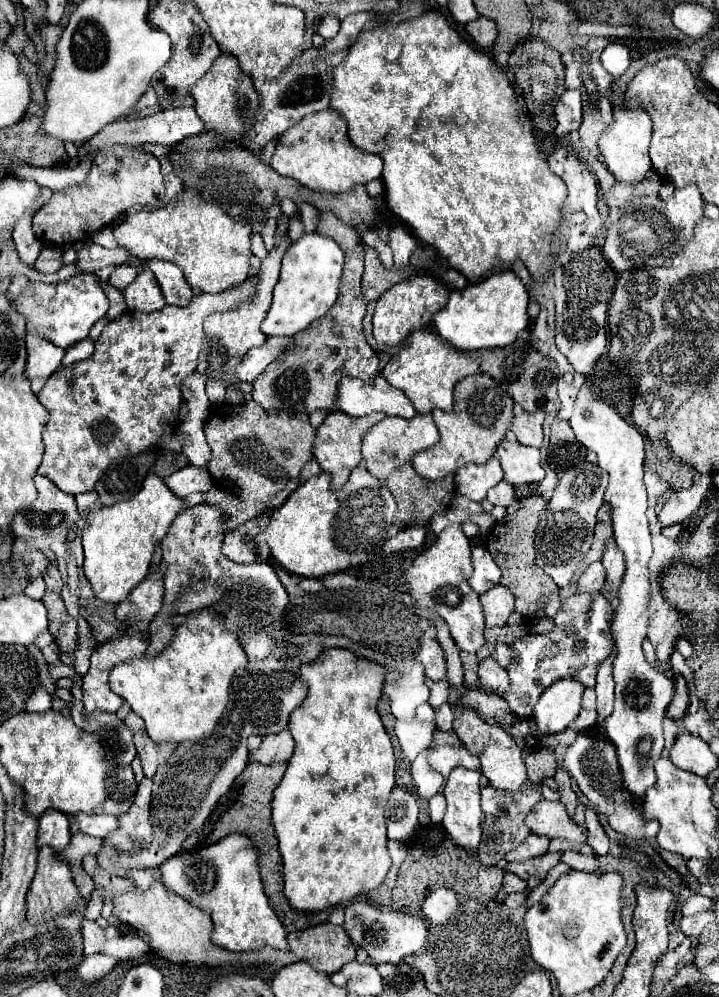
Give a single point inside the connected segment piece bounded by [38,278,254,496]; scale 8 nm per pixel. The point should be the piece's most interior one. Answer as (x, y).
(120, 402)

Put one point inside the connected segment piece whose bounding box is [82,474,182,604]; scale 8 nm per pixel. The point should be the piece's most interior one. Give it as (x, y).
(118, 540)

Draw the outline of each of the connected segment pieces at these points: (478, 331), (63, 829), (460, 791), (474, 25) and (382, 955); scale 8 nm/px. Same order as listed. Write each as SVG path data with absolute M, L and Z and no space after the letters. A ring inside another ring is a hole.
M502 270L480 284L470 284L462 290L454 290L446 308L434 314L434 326L444 340L464 352L510 346L530 324L526 308L528 290L512 270Z
M48 810L40 816L38 846L50 846L54 850L64 850L70 844L70 822L68 816L56 810Z
M456 768L456 770L452 770L452 774L446 780L446 788L444 788L446 792L442 792L448 802L442 826L446 828L446 832L450 834L452 842L458 848L472 850L472 852L478 850L478 842L482 836L482 824L484 824L484 814L480 808L480 782L478 780L480 780L478 772L472 772L466 768Z
M478 18L476 22L468 22L466 30L480 48L490 48L494 44L496 36L498 36L496 24L492 20L488 20L488 18Z
M354 902L346 906L344 912L346 912L346 922L344 922L346 934L356 946L368 952L374 964L380 964L380 962L398 964L404 956L422 952L428 930L426 930L426 922L422 922L420 918L402 914L396 910L380 910L368 902Z

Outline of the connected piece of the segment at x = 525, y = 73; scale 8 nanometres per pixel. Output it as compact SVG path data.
M540 38L524 40L514 48L508 60L508 70L514 72L514 84L522 88L522 98L526 102L526 108L534 120L534 128L538 132L552 132L556 128L554 118L554 106L556 100L566 92L564 86L564 64L560 60L560 52Z

